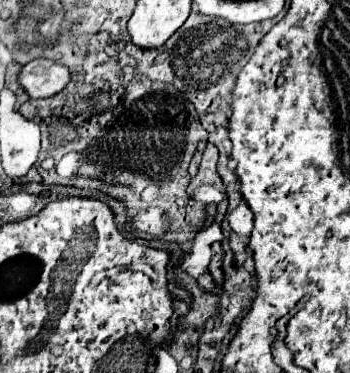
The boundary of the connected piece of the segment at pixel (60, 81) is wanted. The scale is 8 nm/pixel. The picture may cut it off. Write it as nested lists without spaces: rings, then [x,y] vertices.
[[[37,58],[25,64],[19,72],[19,84],[27,90],[31,98],[49,98],[61,92],[71,80],[71,72],[67,66]]]

